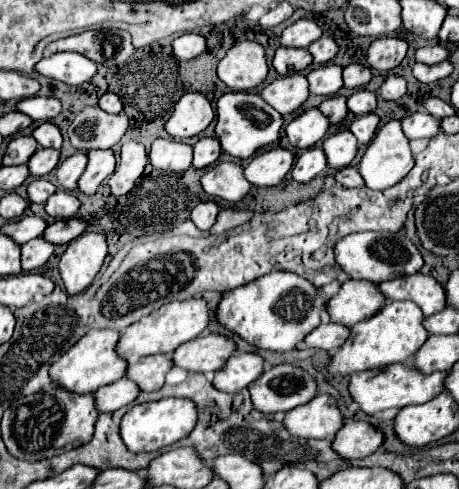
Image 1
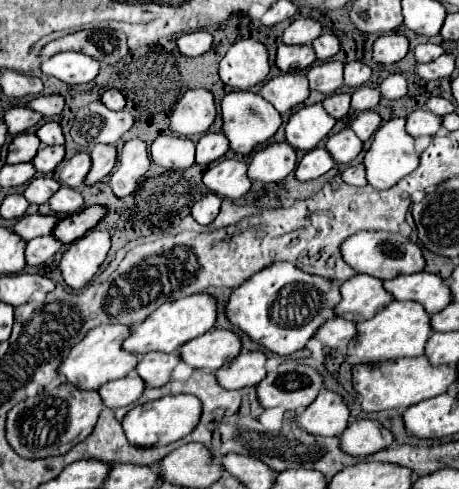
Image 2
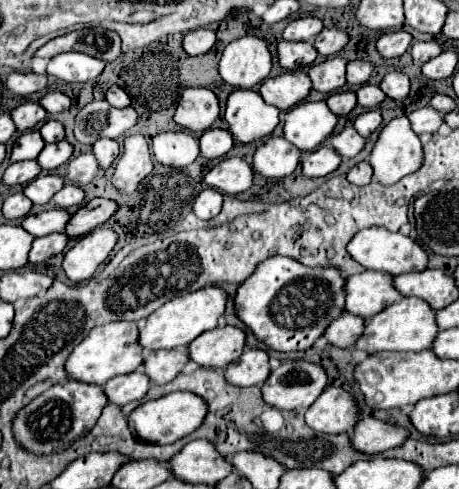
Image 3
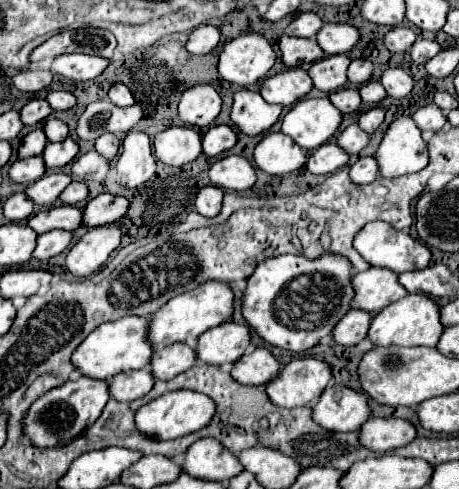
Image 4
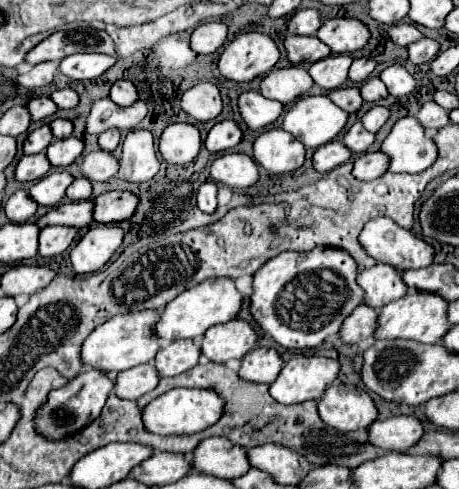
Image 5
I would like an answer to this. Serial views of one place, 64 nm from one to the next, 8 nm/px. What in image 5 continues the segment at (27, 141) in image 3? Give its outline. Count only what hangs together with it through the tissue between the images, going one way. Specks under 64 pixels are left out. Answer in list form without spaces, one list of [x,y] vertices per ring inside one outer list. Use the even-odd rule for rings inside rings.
[[[44,124],[28,134],[28,138],[24,140],[24,154],[44,152],[50,142],[52,142],[52,134],[50,134],[50,128]]]

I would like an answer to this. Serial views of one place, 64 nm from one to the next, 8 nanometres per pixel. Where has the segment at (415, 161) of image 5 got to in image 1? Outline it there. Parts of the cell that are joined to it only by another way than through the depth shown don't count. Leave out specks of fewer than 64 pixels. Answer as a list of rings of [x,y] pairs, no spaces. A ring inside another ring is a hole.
[[[400,120],[384,124],[368,144],[358,172],[370,190],[386,190],[412,170],[414,158],[408,138],[400,132]]]

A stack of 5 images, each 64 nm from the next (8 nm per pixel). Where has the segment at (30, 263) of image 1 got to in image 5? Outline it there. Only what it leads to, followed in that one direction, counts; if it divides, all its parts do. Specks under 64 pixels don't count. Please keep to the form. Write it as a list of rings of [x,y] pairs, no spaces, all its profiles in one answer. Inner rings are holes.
[[[60,226],[40,230],[38,254],[42,258],[52,258],[56,254],[62,254],[72,244],[76,234],[78,234],[76,228],[60,228]]]

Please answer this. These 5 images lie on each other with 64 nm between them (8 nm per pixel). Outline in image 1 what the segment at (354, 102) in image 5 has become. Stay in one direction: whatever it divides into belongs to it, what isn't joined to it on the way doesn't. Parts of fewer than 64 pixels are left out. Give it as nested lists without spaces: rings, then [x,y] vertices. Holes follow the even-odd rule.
[[[332,96],[326,98],[318,110],[330,120],[330,124],[338,124],[344,120],[344,116],[348,114],[348,106],[346,106],[346,98],[344,96]]]

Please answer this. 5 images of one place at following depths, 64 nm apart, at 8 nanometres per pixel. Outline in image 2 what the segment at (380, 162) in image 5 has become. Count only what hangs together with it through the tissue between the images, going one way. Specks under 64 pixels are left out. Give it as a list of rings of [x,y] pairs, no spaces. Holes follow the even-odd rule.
[[[360,164],[360,166],[350,166],[350,168],[346,168],[342,174],[342,180],[346,182],[346,184],[350,184],[350,186],[366,186],[368,182],[366,182],[366,176],[364,176],[364,166]]]

